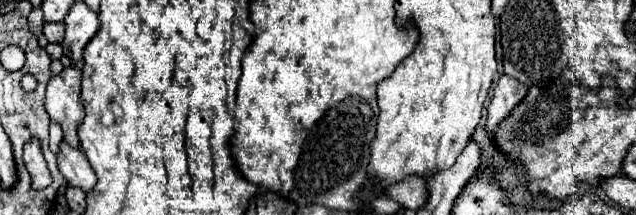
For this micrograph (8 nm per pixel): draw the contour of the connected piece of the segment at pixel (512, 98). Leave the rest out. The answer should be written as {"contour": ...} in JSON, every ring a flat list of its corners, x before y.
{"contour":[[504,74,500,76,494,88,492,102,488,106,488,120,486,120,486,132,492,144,494,144,494,136,498,134,498,124,502,124,502,120,510,116,510,112,524,100,526,92,528,90,514,78,508,78]]}

